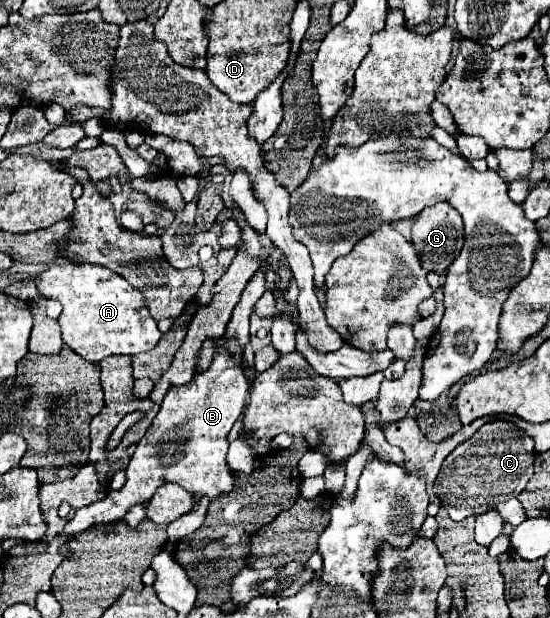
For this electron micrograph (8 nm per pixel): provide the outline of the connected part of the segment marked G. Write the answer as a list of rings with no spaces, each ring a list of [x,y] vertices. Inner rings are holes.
[[[437,202],[435,206],[423,210],[415,218],[411,234],[413,234],[411,242],[417,250],[421,266],[429,272],[433,270],[433,272],[439,272],[439,274],[443,274],[449,268],[449,264],[459,256],[463,242],[465,242],[465,228],[463,228],[461,214],[449,202]]]

